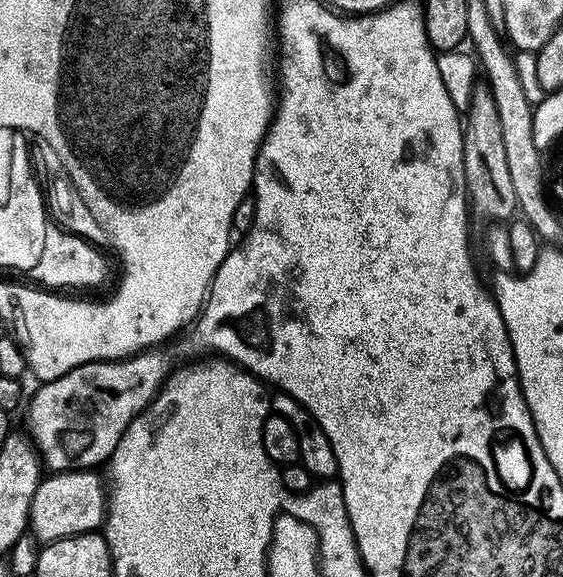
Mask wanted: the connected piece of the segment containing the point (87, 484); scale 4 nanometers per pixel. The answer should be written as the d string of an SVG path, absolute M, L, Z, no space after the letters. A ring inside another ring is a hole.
M72 470L66 474L50 473L41 483L41 487L35 492L35 500L31 502L31 514L29 516L29 530L31 534L41 541L41 544L58 542L64 538L74 538L84 534L96 534L105 525L109 508L109 496L107 482L100 473L91 470Z

